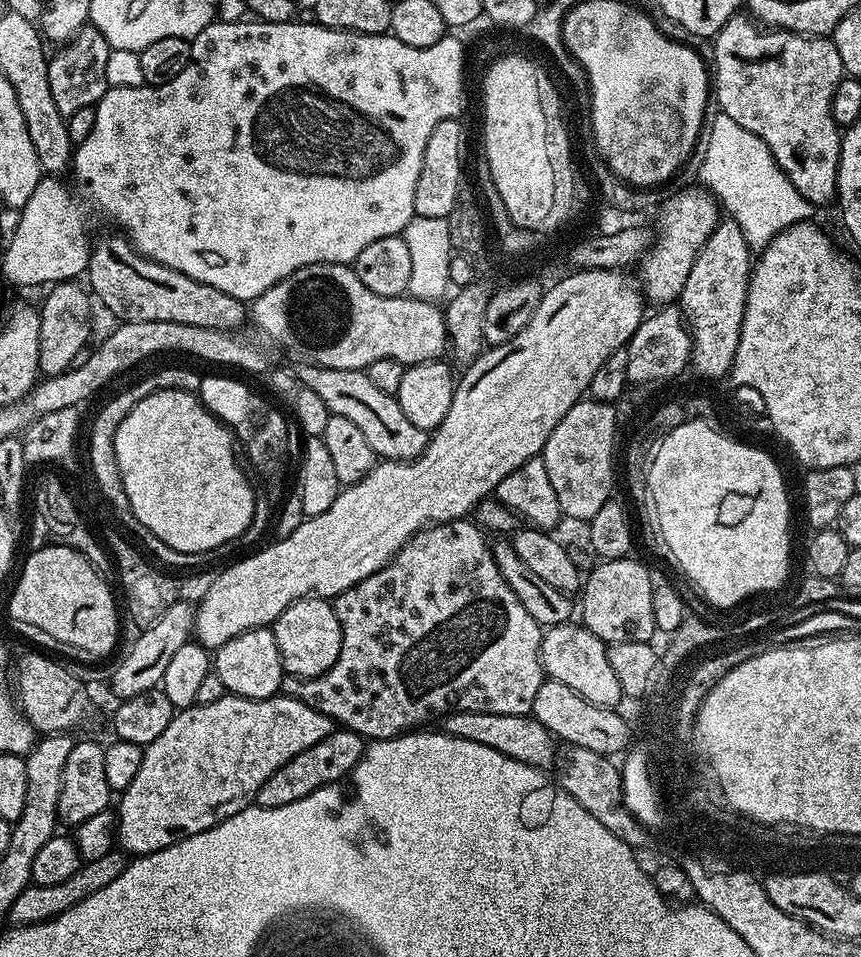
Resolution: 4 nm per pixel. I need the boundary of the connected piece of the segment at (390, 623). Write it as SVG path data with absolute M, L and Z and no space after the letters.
M471 519L451 520L445 524L434 524L423 528L417 536L403 544L396 551L396 556L382 570L370 574L362 582L350 586L342 595L335 597L334 607L338 614L338 622L342 626L342 650L338 654L338 662L330 666L320 676L305 679L294 689L296 699L306 702L314 710L326 714L341 729L357 732L359 736L373 740L389 740L395 736L403 736L405 732L419 729L427 720L443 717L450 712L485 712L486 714L510 714L511 716L527 716L534 706L534 697L538 695L538 686L546 678L540 661L540 638L542 626L530 614L526 614L526 606L518 602L518 594L510 590L506 578L498 570L492 557L490 544L484 541L485 533Z

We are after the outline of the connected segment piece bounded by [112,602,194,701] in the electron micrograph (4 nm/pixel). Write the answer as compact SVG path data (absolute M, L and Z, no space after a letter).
M177 602L168 607L163 616L139 633L132 649L120 660L112 672L112 692L117 701L134 698L134 694L146 694L146 690L157 687L166 674L166 666L174 659L174 653L189 643L194 632L194 608L190 603Z

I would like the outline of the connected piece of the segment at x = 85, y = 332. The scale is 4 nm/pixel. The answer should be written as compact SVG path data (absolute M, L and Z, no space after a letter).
M76 280L53 284L47 289L47 292L48 297L45 298L44 304L39 305L38 362L44 376L57 376L73 367L81 353L89 347L88 335L92 332L92 304L94 305L94 300L89 289Z

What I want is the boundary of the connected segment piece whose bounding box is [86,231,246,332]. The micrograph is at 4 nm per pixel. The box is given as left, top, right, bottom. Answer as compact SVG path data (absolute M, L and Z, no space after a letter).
M108 232L91 241L86 284L91 295L99 303L101 300L117 316L117 321L186 322L186 326L206 326L223 332L239 329L243 320L245 323L245 301L222 294L222 290L214 290L214 286L206 286L170 266L148 259L132 245L127 235L116 232Z

